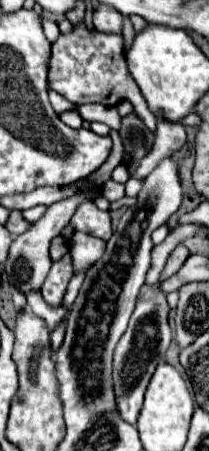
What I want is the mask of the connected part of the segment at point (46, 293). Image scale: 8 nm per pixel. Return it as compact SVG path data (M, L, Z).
M67 253L59 261L53 263L53 267L41 287L41 293L43 293L43 299L47 301L47 305L61 307L63 295L65 295L65 289L67 289L67 283L71 277L73 277L73 265L71 265L71 253Z

